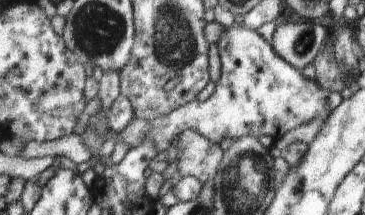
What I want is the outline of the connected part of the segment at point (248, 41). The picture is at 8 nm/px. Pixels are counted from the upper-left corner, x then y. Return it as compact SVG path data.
M244 26L242 28L225 28L218 47L222 62L222 76L216 83L214 94L208 100L205 102L195 100L195 102L179 107L168 117L161 117L154 121L136 116L121 133L115 134L111 131L109 140L114 138L118 142L124 140L132 148L141 145L148 137L157 144L160 154L160 148L166 148L176 142L178 136L187 129L193 129L200 135L204 135L209 142L218 144L224 138L231 138L236 141L246 136L271 136L272 139L277 140L278 136L286 134L288 130L306 124L306 120L310 122L310 120L320 118L324 122L329 116L327 94L323 93L323 89L317 84L316 80L306 80L302 76L303 72L285 62L273 50L272 44L268 43L257 31L249 30L248 27Z

